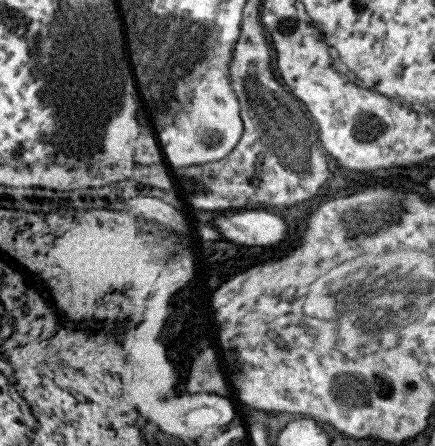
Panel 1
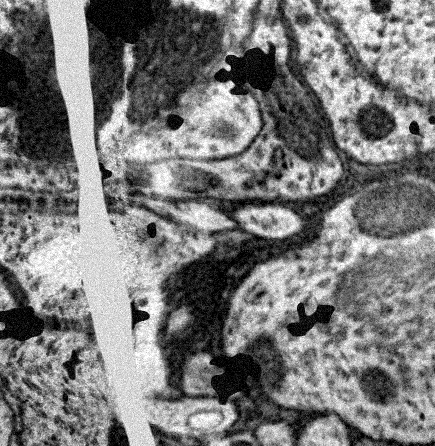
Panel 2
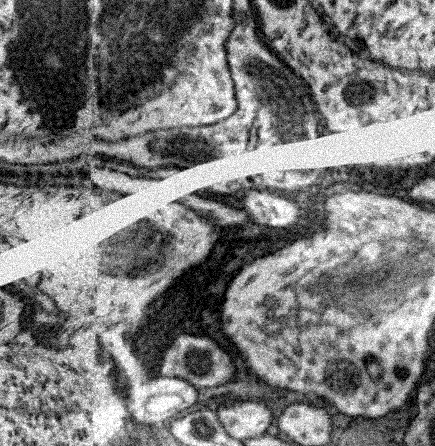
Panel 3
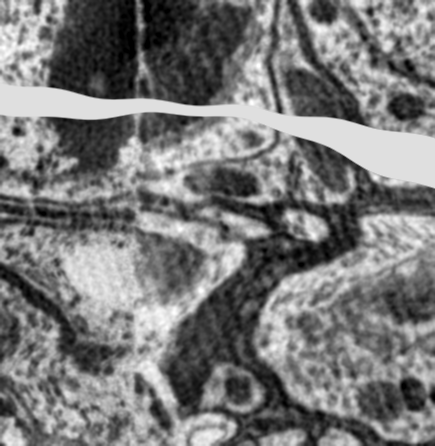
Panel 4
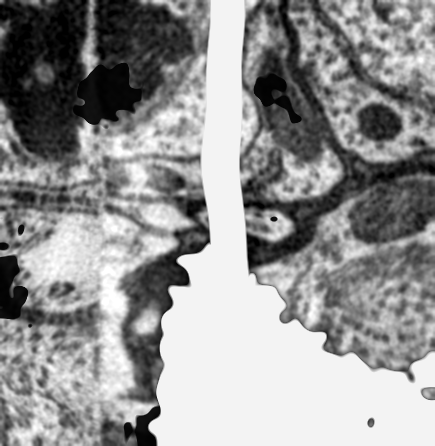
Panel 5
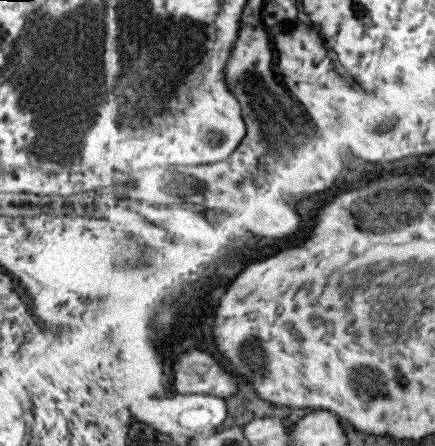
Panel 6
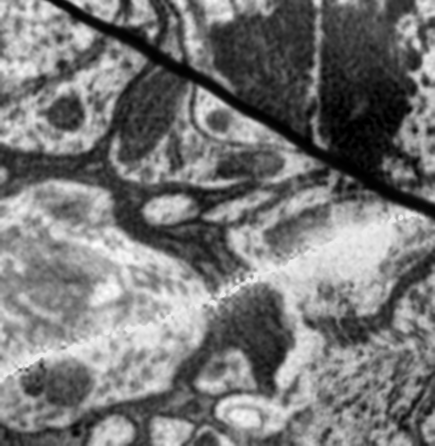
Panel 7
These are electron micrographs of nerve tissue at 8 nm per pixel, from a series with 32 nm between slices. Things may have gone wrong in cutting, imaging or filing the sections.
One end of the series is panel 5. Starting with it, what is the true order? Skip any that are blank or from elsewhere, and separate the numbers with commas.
5, 2, 6, 1, 7, 4, 3

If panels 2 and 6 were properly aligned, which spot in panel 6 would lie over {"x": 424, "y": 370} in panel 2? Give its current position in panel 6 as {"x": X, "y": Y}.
{"x": 414, "y": 368}

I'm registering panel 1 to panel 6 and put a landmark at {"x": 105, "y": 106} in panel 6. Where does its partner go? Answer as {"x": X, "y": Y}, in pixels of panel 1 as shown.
{"x": 124, "y": 98}

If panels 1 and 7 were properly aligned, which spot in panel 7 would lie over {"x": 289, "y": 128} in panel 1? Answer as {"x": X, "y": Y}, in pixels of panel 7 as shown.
{"x": 147, "y": 108}

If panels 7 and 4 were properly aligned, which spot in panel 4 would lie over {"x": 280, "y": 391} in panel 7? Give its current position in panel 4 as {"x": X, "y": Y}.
{"x": 171, "y": 413}

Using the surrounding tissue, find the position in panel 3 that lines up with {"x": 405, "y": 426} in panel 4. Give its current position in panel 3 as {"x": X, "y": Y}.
{"x": 365, "y": 401}

